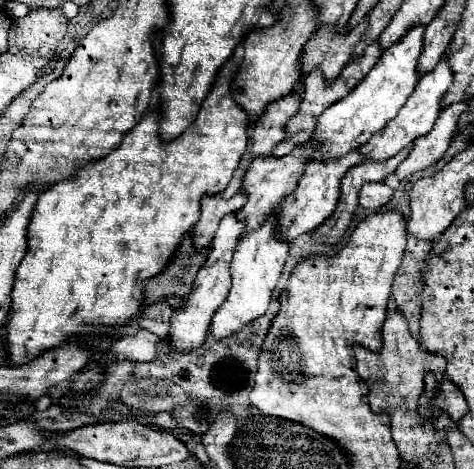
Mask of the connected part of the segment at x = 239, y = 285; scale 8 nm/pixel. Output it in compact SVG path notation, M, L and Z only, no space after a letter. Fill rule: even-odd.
M269 219L269 223L265 223L265 227L259 227L257 231L253 231L253 235L247 235L235 249L235 255L231 261L229 295L227 295L225 303L215 311L213 321L209 325L209 333L219 341L231 337L233 333L241 331L241 327L245 327L247 323L251 323L257 317L267 313L271 293L277 287L285 259L289 255L289 247L285 247L285 243L277 243L277 239L273 239L273 235L269 235L269 231L273 231L273 219Z

